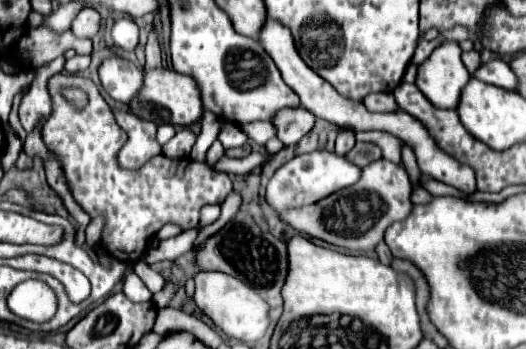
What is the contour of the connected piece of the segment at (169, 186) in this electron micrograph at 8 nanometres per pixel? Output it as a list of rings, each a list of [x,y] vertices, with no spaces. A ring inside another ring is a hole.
[[[54,74],[48,78],[48,94],[52,98],[52,114],[48,118],[48,124],[42,128],[42,140],[48,146],[48,152],[52,152],[61,162],[62,172],[66,176],[68,188],[74,196],[74,200],[90,214],[90,218],[102,216],[104,218],[104,228],[102,228],[102,246],[106,248],[106,252],[126,264],[138,262],[146,250],[148,250],[148,242],[150,238],[154,238],[158,234],[158,230],[172,222],[178,224],[182,230],[188,228],[196,228],[198,226],[198,218],[200,218],[200,208],[206,204],[222,204],[224,198],[228,196],[228,192],[232,190],[232,182],[228,178],[228,174],[224,172],[212,172],[212,168],[204,162],[196,162],[192,158],[182,158],[182,160],[170,160],[168,156],[156,156],[152,158],[146,168],[142,170],[122,170],[118,166],[116,154],[118,150],[124,146],[126,140],[126,132],[116,124],[114,114],[110,110],[110,106],[106,104],[106,100],[100,96],[96,84],[90,78],[84,76],[74,76],[74,74]],[[64,86],[78,86],[82,88],[90,102],[84,110],[76,110],[66,106],[68,102],[62,98],[60,90]]]

